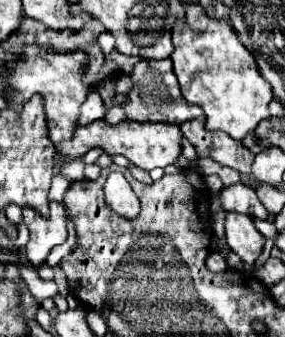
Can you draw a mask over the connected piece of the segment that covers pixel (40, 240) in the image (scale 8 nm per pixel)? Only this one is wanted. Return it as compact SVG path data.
M50 203L50 217L42 217L34 213L34 209L30 207L24 207L22 213L24 213L24 223L28 225L30 231L30 241L24 247L26 259L34 267L38 267L46 261L52 247L64 243L68 237L66 209L62 203Z

